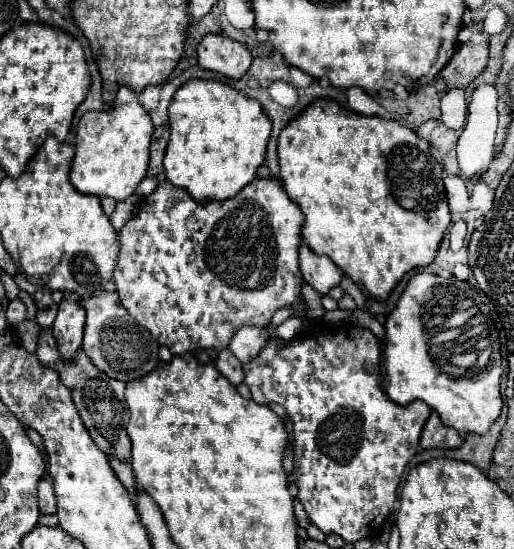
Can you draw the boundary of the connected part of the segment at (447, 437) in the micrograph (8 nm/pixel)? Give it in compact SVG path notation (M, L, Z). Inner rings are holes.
M433 411L427 425L423 427L423 433L421 433L421 447L423 449L455 449L463 443L461 435L451 429L451 427L445 427L439 419L439 415Z

